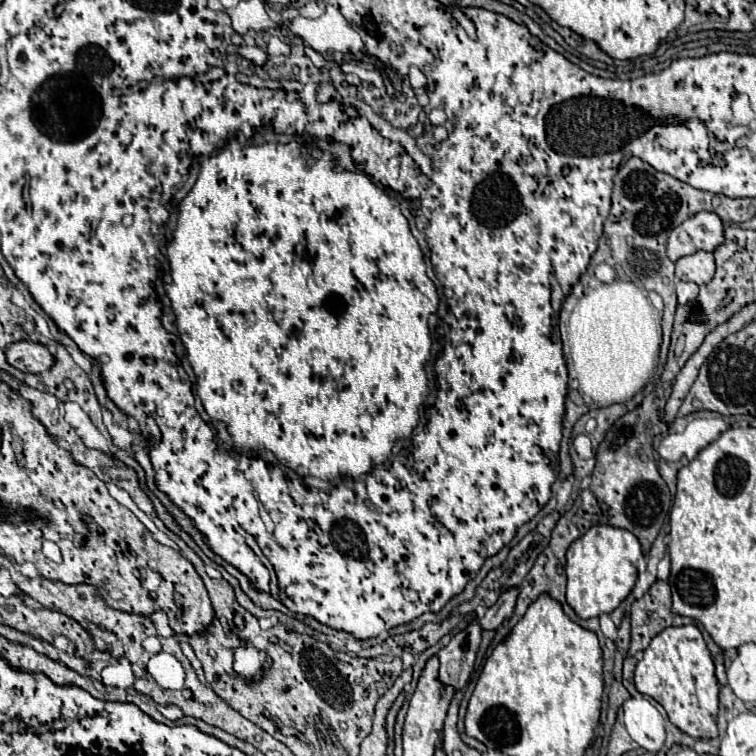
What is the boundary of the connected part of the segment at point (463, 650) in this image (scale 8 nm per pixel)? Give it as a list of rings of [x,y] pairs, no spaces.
[[[472,621],[464,631],[452,637],[448,647],[438,651],[438,681],[446,687],[454,687],[456,691],[462,689],[472,673],[476,651],[480,645],[482,629],[478,621]]]

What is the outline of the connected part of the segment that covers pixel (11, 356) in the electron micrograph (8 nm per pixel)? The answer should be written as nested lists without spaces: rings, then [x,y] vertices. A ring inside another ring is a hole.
[[[16,341],[6,349],[6,361],[24,373],[44,373],[54,365],[54,355],[40,343]]]

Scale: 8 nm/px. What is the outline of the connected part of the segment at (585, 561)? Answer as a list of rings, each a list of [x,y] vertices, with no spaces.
[[[594,525],[586,531],[584,537],[574,541],[566,553],[566,601],[574,609],[580,619],[600,617],[604,613],[612,613],[632,591],[636,583],[636,561],[642,557],[638,539],[618,527],[610,525]]]

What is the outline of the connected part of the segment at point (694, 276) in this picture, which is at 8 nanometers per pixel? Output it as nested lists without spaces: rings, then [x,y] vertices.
[[[694,253],[676,261],[676,277],[682,281],[694,281],[696,285],[710,283],[714,271],[716,265],[712,253]]]

